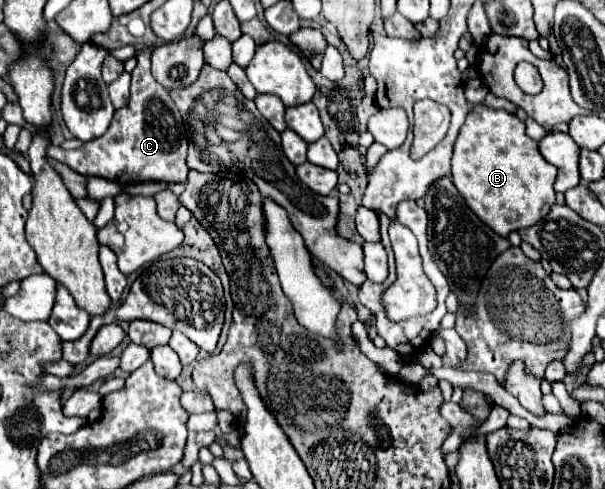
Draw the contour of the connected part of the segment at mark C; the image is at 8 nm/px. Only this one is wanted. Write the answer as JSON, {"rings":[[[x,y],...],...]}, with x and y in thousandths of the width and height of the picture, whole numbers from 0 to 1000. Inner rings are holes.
{"rings":[[[238,102],[228,110],[228,131],[218,147],[215,204],[205,221],[192,225],[185,258],[165,282],[142,290],[129,307],[102,307],[99,299],[83,299],[79,319],[106,331],[119,348],[139,360],[165,360],[188,368],[195,376],[221,372],[307,372],[311,339],[311,282],[294,217],[284,209],[281,188],[264,176],[248,147],[248,110]]]}

